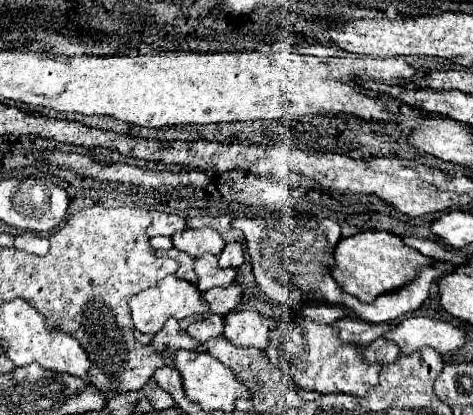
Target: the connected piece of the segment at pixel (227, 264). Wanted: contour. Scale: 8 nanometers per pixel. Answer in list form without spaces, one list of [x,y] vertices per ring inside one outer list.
[[[238,242],[226,244],[226,248],[220,252],[220,264],[222,268],[238,268],[244,262],[244,250]]]

